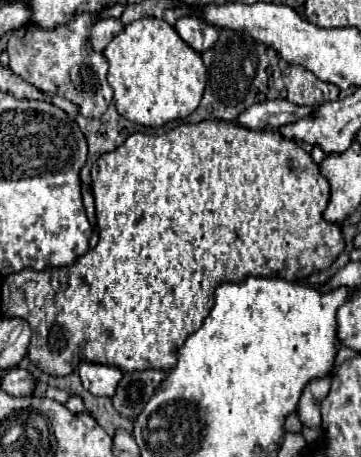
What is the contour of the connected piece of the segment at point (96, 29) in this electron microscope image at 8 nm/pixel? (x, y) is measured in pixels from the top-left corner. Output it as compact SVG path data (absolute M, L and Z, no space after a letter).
M102 18L92 26L92 46L94 50L104 50L106 44L124 30L118 18Z

